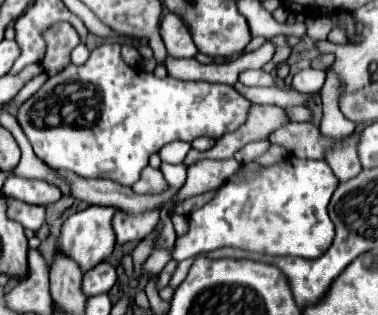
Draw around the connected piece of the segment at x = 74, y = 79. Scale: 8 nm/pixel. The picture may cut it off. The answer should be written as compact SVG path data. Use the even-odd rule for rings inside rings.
M104 43L100 47L96 47L88 61L84 65L68 65L64 67L60 73L56 73L54 77L50 77L28 101L24 101L18 111L16 111L16 119L22 127L22 131L26 133L28 141L32 143L34 147L34 153L50 167L60 167L60 169L70 169L74 173L78 173L80 177L104 177L104 179L112 179L116 183L122 183L122 185L132 185L138 181L140 177L140 171L148 165L148 157L154 153L154 151L160 151L166 143L170 141L194 141L196 137L200 135L208 135L212 139L220 139L220 135L226 135L230 131L236 131L244 121L246 121L246 115L248 115L248 109L250 109L250 101L246 97L242 97L236 89L232 89L230 85L224 85L224 83L206 83L206 81L180 81L180 79L174 79L174 77L164 77L164 79L158 79L154 73L148 73L144 69L134 69L130 65L126 65L120 57L120 43Z

